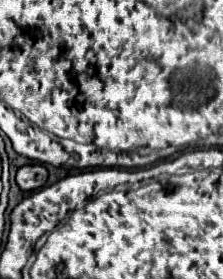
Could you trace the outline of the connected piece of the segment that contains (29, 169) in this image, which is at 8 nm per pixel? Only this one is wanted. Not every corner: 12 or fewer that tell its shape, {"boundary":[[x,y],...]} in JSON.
{"boundary":[[42,164],[22,166],[16,182],[22,190],[38,190],[48,172]]}

